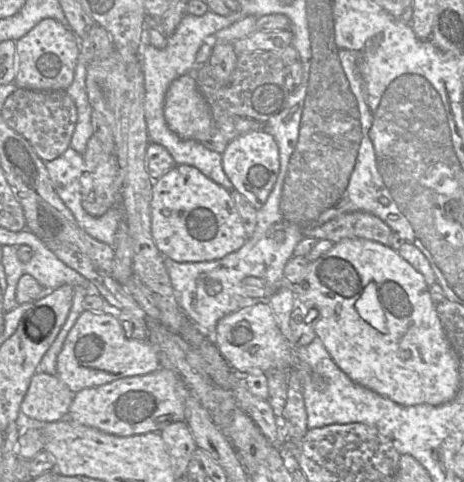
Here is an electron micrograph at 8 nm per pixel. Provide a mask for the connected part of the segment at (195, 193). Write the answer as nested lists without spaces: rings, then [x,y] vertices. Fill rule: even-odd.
[[[177,164],[154,181],[151,231],[163,256],[177,262],[218,260],[240,249],[247,241],[243,222],[230,191],[196,167]]]

